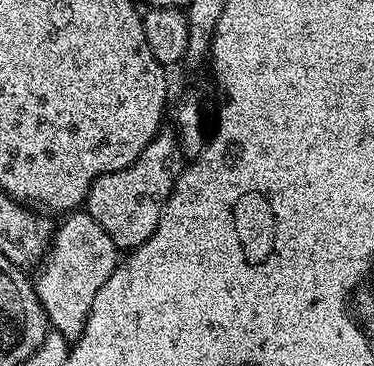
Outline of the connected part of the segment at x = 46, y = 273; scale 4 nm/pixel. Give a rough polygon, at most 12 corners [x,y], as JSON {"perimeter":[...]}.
{"perimeter":[[86,211],[52,234],[34,284],[51,328],[74,343],[117,267]]}

